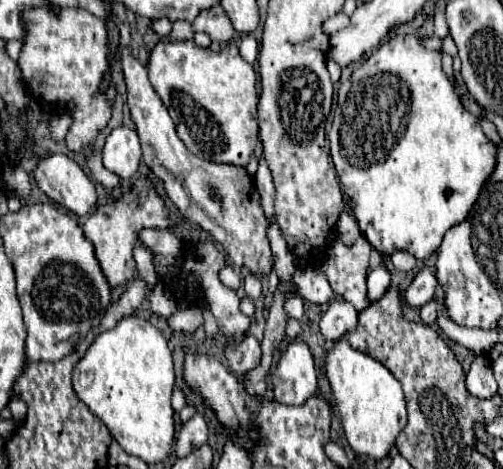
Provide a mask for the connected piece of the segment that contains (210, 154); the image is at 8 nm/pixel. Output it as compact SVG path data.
M163 40L151 50L149 80L191 154L219 164L249 164L259 142L257 78L253 66L239 56L235 42L213 52L197 48L191 40Z

